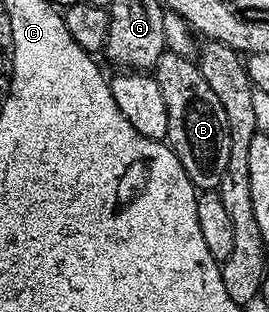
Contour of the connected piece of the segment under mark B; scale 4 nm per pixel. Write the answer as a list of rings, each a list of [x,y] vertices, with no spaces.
[[[166,52],[154,67],[154,77],[158,88],[162,88],[162,100],[166,100],[168,145],[178,156],[182,168],[186,168],[186,176],[190,176],[197,191],[216,190],[222,180],[222,172],[226,172],[226,160],[230,160],[230,132],[226,128],[226,112],[222,103],[218,101],[218,96],[214,96],[210,84],[202,80],[202,72],[191,57],[183,58],[180,54]]]

